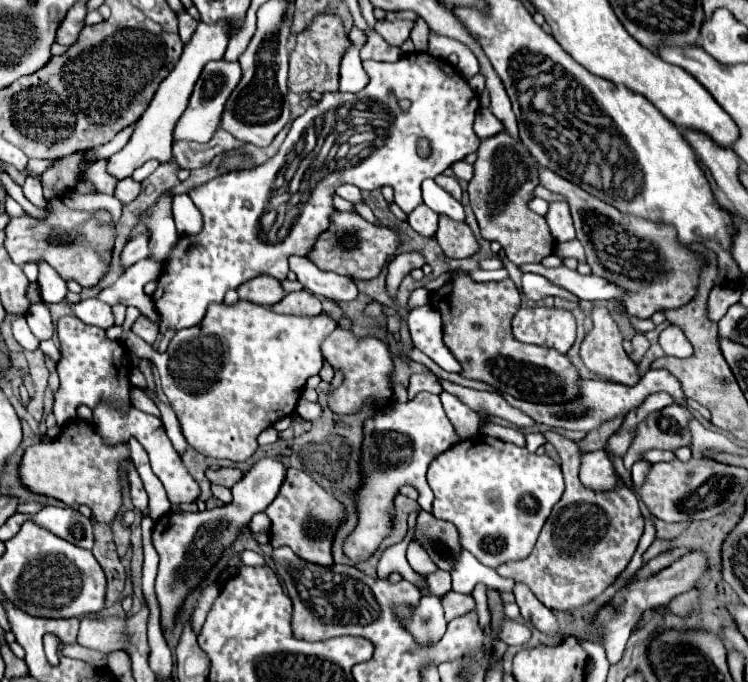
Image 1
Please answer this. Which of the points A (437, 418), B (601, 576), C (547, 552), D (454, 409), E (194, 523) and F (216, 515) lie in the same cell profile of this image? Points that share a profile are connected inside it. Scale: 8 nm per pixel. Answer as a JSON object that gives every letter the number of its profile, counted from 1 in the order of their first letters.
{"A":1,"B":2,"C":2,"D":3,"E":4,"F":4}

